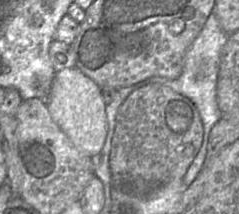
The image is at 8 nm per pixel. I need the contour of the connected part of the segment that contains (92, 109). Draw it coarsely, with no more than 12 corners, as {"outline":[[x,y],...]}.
{"outline":[[76,67],[56,72],[46,101],[77,149],[100,152],[102,89]]}

